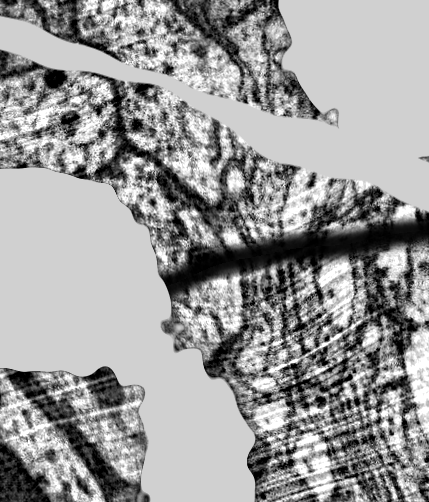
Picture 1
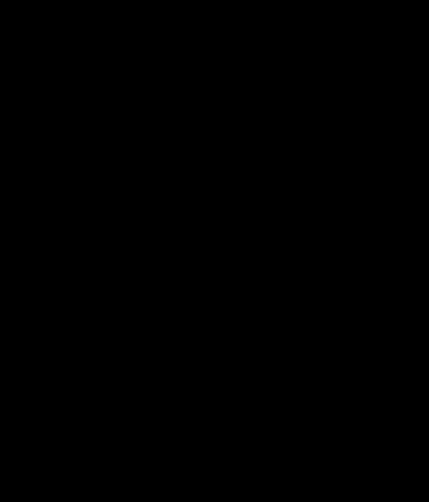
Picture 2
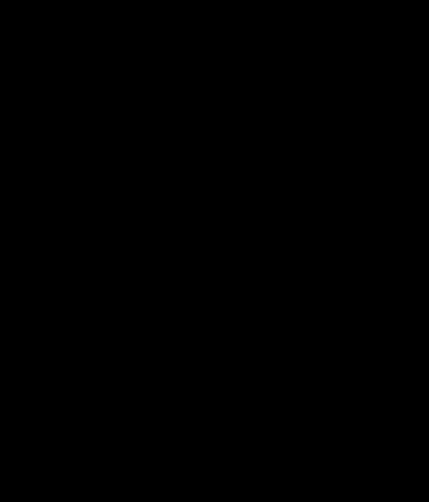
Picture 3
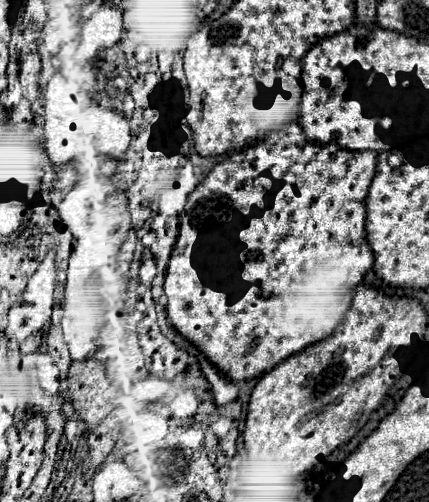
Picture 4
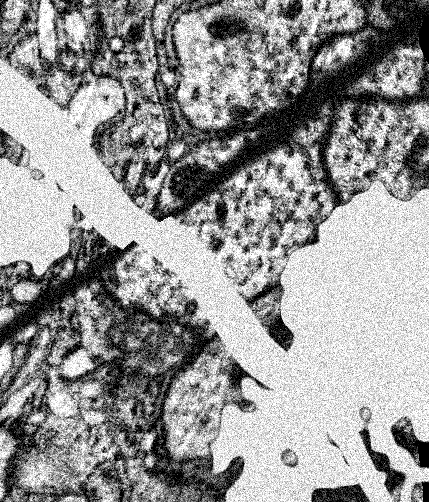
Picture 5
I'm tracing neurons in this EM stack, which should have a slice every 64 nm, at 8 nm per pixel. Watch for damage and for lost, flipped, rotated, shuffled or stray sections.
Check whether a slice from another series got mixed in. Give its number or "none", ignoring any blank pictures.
none

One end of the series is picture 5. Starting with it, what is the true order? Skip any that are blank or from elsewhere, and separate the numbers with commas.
5, 4, 1

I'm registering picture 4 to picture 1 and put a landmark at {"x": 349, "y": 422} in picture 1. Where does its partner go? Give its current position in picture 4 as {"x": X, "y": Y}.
{"x": 73, "y": 455}

